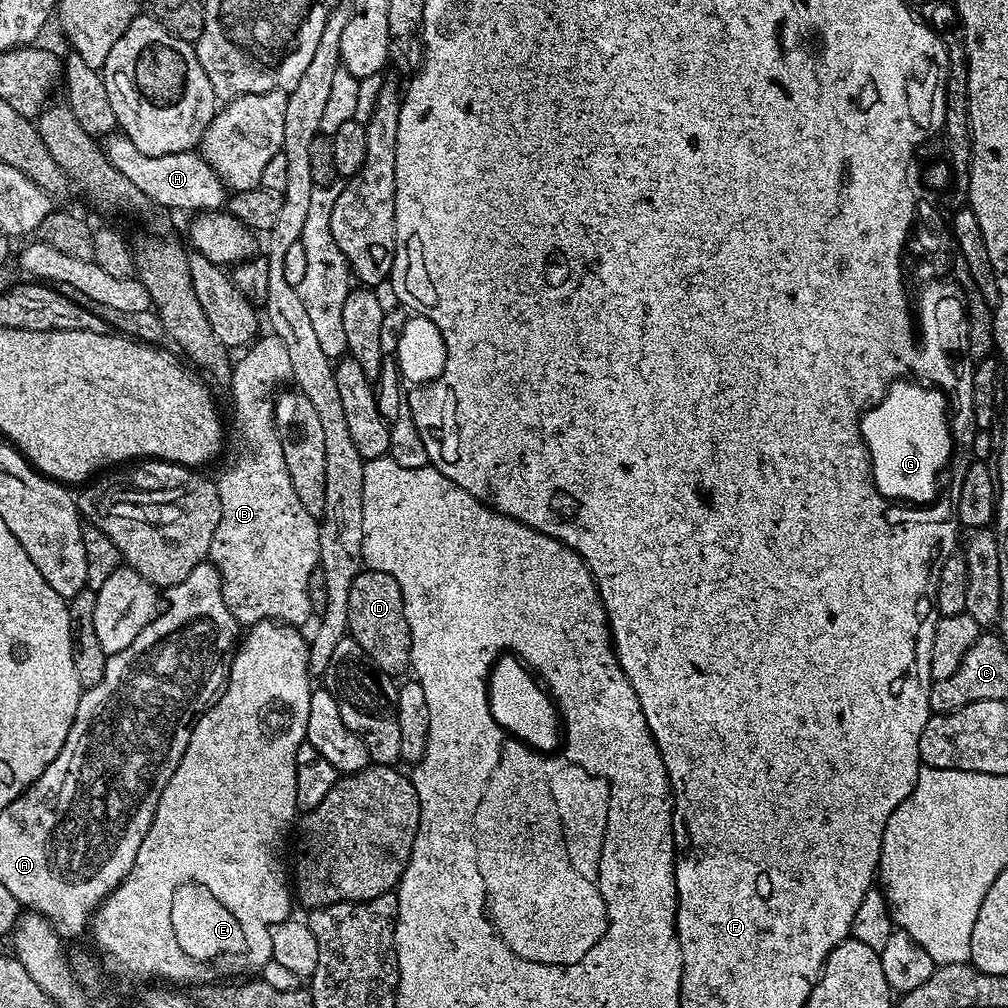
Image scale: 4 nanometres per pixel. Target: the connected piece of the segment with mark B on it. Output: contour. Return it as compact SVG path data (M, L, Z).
M271 334L263 336L230 368L232 404L236 407L236 453L216 480L220 495L220 517L214 538L210 538L208 560L220 571L222 594L237 625L251 626L263 620L279 618L285 624L304 626L314 616L308 583L310 574L317 571L320 562L320 525L317 517L312 516L306 506L302 506L294 490L294 482L290 482L290 470L286 466L282 442L276 429L276 398L284 386L280 384L292 380L290 354L279 338Z

